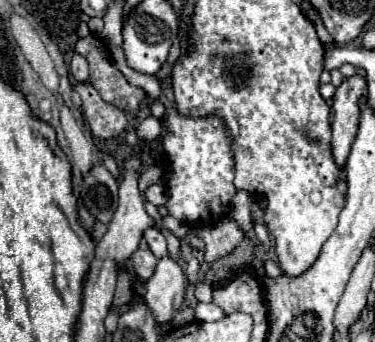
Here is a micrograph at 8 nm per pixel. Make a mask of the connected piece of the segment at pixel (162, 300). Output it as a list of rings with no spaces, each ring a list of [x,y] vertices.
[[[162,257],[154,275],[146,281],[144,303],[152,309],[158,323],[170,323],[176,311],[184,305],[188,279],[182,267],[170,257]]]

